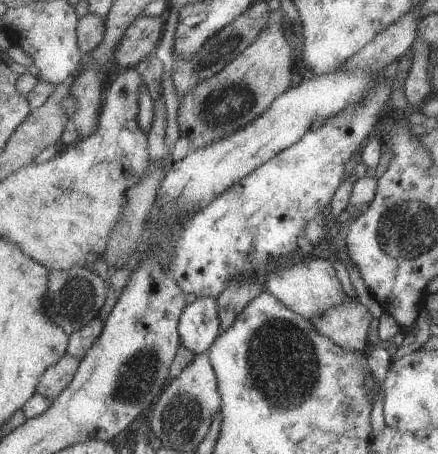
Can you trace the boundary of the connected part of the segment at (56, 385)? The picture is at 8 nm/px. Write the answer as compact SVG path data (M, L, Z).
M68 354L59 358L59 361L49 366L43 373L36 393L55 401L60 393L72 382L79 365L79 359Z

